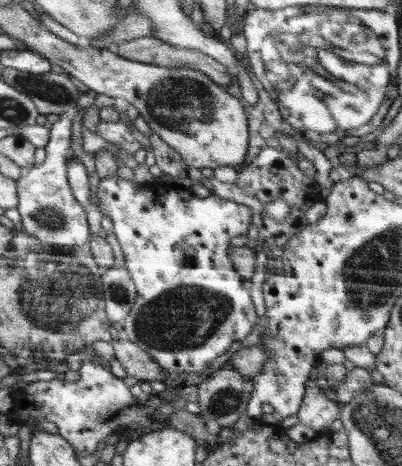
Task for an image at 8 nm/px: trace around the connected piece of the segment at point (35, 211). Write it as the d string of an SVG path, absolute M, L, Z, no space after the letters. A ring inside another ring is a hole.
M72 112L60 115L59 121L49 125L49 143L43 163L24 170L16 181L18 204L16 208L21 215L22 231L39 241L62 248L75 248L89 241L89 227L83 207L71 189L66 160L71 155Z

